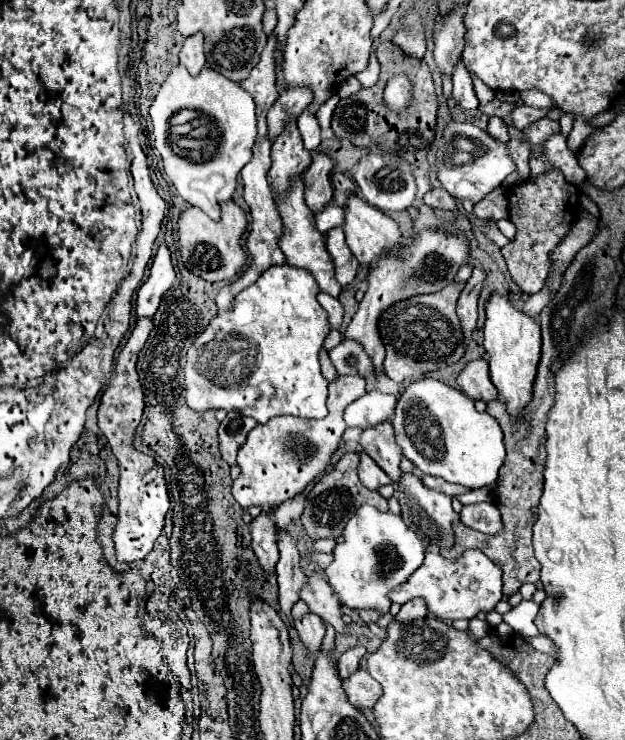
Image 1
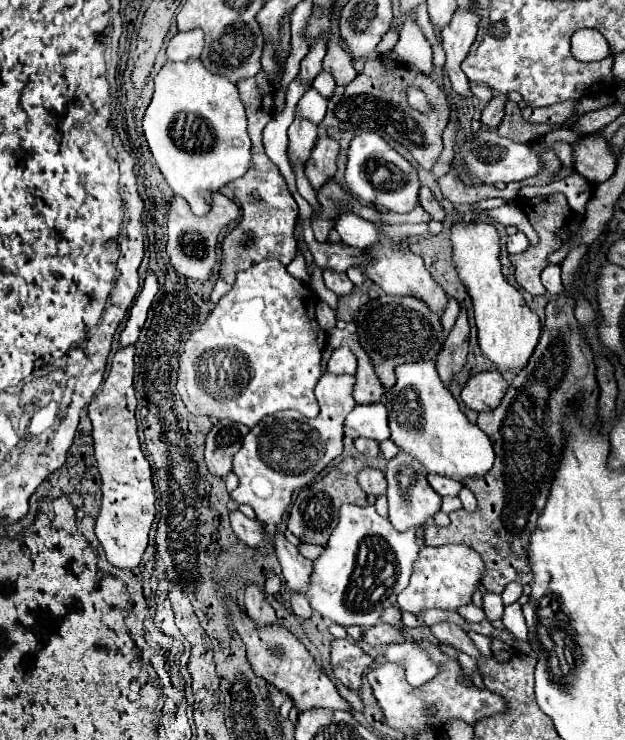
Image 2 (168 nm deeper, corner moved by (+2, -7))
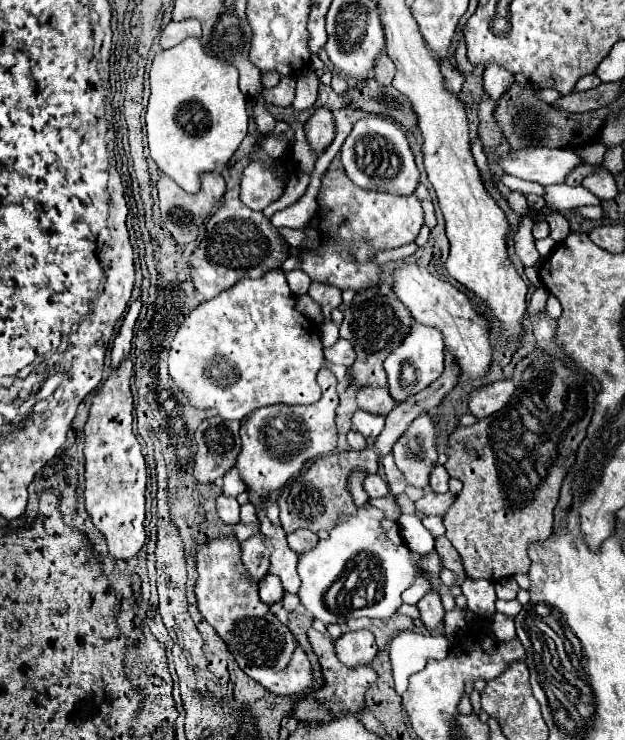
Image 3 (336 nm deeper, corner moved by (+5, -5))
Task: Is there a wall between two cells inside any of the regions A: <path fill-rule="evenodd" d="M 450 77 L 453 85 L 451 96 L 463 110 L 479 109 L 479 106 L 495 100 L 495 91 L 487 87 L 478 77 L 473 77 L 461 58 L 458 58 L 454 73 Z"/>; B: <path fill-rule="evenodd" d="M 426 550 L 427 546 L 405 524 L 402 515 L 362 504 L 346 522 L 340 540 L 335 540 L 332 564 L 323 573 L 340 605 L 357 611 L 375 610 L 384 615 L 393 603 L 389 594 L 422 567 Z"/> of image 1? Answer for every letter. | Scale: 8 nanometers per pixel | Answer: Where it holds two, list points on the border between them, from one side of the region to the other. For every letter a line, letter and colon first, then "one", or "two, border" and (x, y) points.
A: two, border (473, 77), (474, 93), (479, 105)
B: one

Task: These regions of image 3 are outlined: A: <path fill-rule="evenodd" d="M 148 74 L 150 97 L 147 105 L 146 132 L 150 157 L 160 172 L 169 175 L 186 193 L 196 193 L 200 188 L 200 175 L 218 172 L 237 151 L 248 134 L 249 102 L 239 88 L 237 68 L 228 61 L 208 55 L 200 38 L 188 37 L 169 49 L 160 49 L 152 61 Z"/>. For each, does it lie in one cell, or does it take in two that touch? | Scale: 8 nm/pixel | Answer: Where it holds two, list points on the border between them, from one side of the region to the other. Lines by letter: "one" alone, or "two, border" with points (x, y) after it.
A: one

